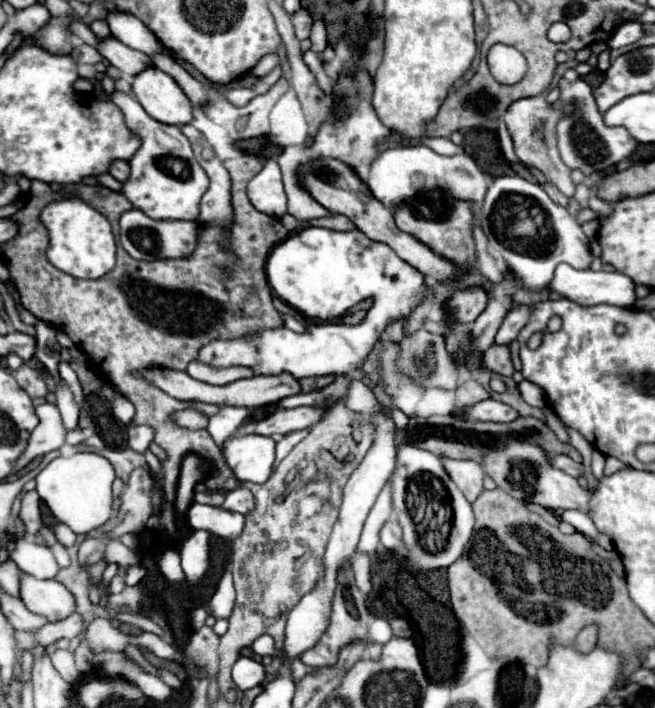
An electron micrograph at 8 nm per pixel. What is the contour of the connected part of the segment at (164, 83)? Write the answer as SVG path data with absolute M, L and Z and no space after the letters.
M148 67L132 79L132 91L144 111L164 125L188 125L192 121L192 103L176 87L170 75L156 67Z

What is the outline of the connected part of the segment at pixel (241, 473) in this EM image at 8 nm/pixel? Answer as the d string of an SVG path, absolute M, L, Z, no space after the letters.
M244 435L232 437L222 451L238 481L266 483L272 475L274 445L276 441L272 437Z

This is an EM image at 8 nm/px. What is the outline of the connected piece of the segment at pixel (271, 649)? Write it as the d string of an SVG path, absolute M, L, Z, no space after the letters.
M262 635L260 639L256 639L256 643L252 643L252 651L258 653L258 655L270 655L270 657L282 657L284 651L282 649L276 649L274 645L274 639L268 637L268 635Z

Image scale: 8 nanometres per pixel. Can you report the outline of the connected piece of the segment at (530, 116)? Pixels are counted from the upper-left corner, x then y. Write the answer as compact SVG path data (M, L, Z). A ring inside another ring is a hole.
M540 95L518 99L504 113L504 121L512 133L514 149L520 161L524 165L538 167L546 175L546 181L554 183L560 189L562 183L572 183L572 181L570 181L570 169L564 165L564 161L560 159L560 153L556 151L556 133L554 133L556 119L560 119L560 101L554 105L548 105L546 99Z

